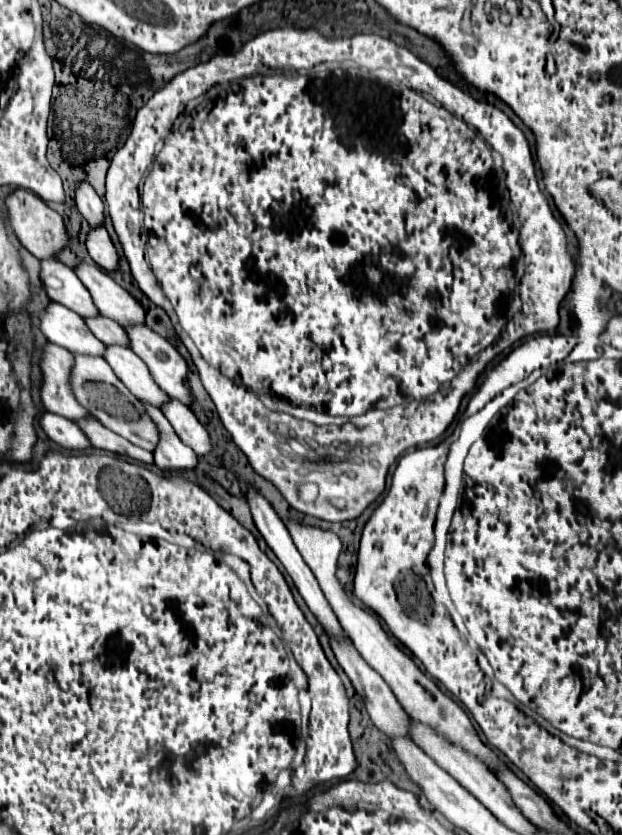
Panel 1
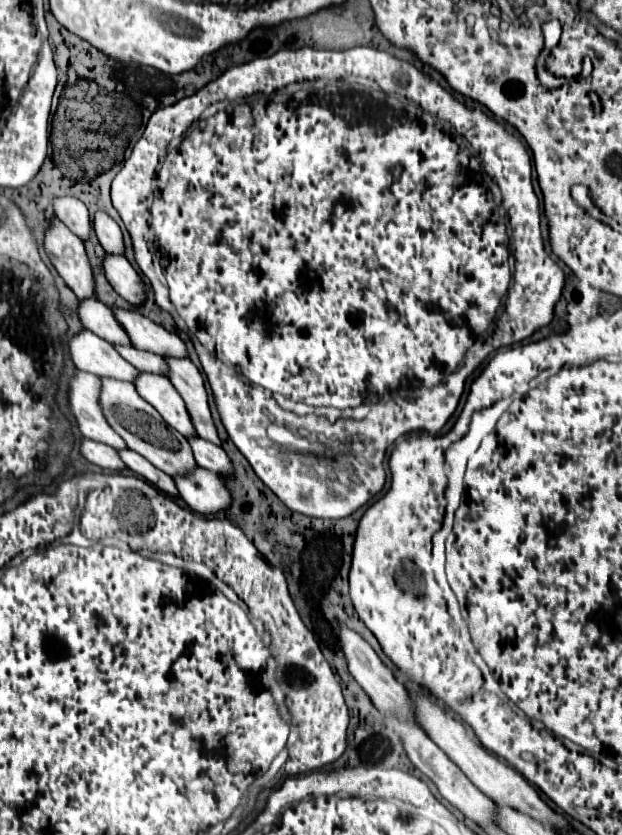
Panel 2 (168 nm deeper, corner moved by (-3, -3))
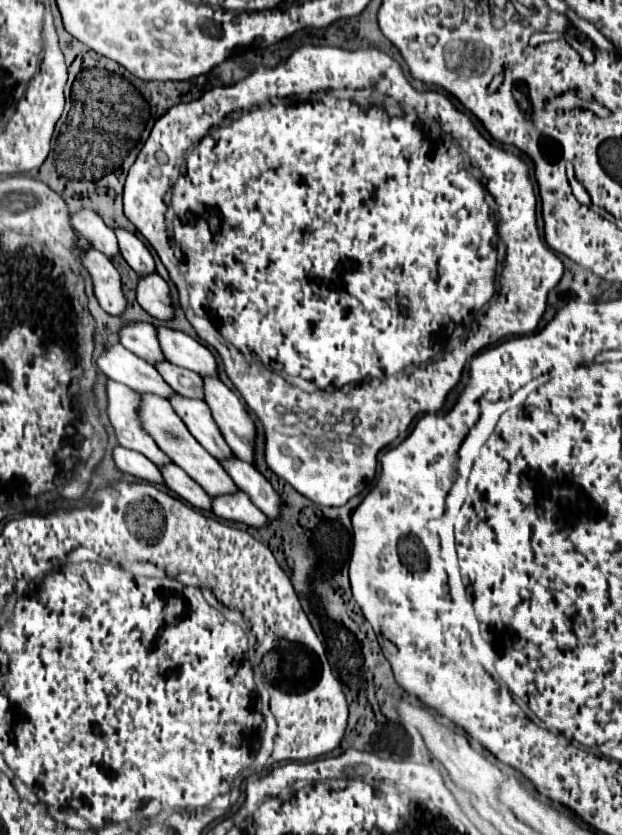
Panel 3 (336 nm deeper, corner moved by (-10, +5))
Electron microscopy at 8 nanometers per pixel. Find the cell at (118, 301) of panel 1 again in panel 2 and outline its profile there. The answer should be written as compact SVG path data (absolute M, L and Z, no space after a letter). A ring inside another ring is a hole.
M110 307L116 321L124 327L128 333L132 345L136 349L152 351L156 355L174 355L174 357L188 357L184 341L176 335L166 331L164 327L156 325L148 317L144 317L136 309L122 309L122 307Z

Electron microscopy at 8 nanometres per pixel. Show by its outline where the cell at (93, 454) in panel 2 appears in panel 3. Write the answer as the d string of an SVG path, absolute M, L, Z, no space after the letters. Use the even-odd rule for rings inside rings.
M115 447L113 459L123 473L133 475L151 485L165 485L159 467L155 463L151 463L147 457L143 457L141 453L135 453L135 451L129 451L123 447Z

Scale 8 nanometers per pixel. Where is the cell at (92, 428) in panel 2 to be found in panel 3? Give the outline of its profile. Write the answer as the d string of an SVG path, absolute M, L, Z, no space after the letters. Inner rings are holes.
M111 379L107 381L107 395L109 395L107 415L115 429L119 445L145 455L157 467L171 463L171 459L155 445L153 437L149 433L145 433L145 429L141 425L141 419L139 419L141 395Z

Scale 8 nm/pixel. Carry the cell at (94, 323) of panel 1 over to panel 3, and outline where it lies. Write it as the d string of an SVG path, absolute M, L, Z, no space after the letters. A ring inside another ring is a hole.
M163 361L159 365L155 365L157 371L161 373L161 377L171 385L171 389L183 397L189 399L205 399L203 395L203 379L197 373L191 373L189 369L171 365L169 361Z

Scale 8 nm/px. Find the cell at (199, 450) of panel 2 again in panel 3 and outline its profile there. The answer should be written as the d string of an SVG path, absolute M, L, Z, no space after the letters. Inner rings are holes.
M227 459L227 461L221 461L221 465L227 469L227 473L233 477L235 485L245 491L253 505L263 509L263 513L271 519L279 519L281 515L281 497L279 493L271 487L271 483L249 463L241 461L241 459Z

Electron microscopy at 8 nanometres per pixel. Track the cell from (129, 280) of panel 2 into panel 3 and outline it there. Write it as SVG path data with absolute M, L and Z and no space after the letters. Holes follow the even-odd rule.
M157 273L139 277L137 285L137 301L139 305L159 321L175 319L175 307L171 301L171 289L163 277Z

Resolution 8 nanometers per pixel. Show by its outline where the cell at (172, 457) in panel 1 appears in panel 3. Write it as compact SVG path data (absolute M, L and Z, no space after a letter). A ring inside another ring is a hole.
M237 491L235 495L227 497L213 497L213 513L221 519L243 523L255 529L263 529L269 521L267 515L261 513L243 491Z

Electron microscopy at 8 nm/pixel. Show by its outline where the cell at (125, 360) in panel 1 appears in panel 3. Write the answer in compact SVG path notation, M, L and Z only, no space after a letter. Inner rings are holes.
M177 393L169 399L171 405L177 409L177 415L183 419L187 429L193 433L193 437L219 461L231 459L233 451L219 433L217 423L213 421L213 415L205 401L193 401L187 397L179 397Z

